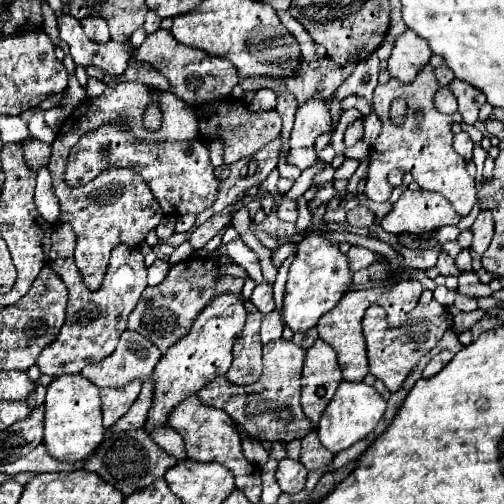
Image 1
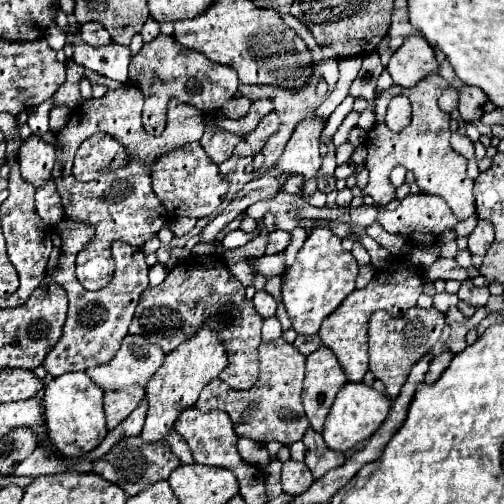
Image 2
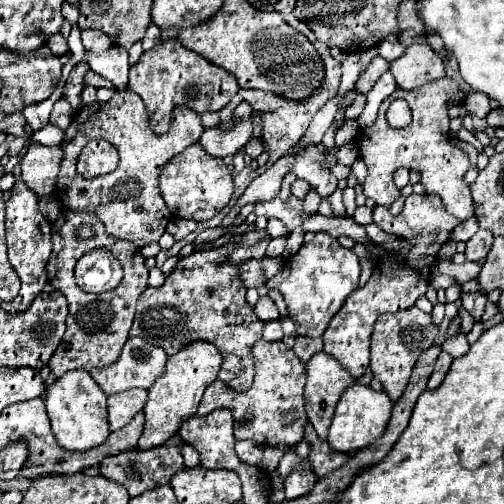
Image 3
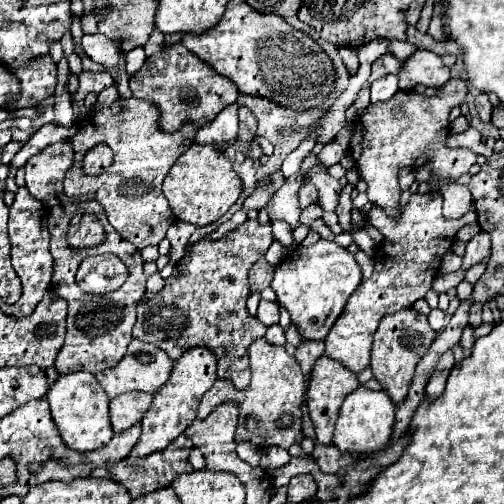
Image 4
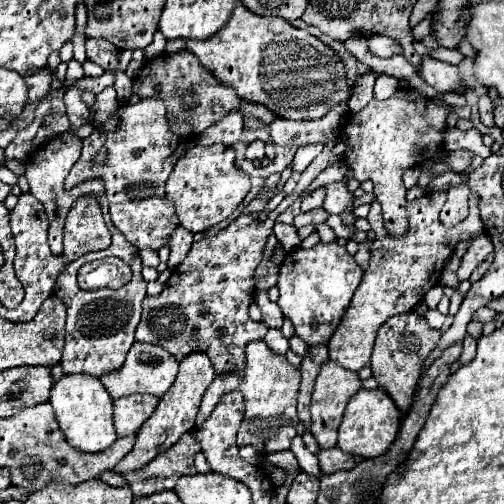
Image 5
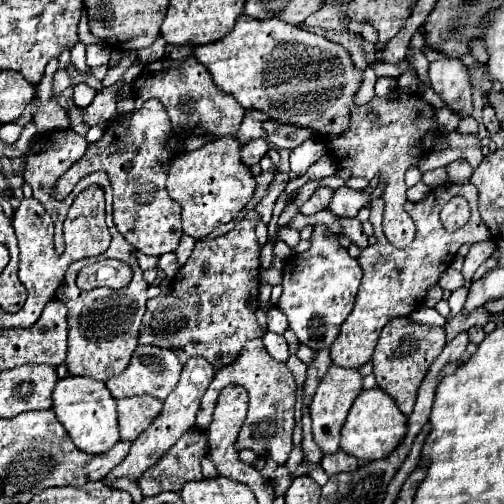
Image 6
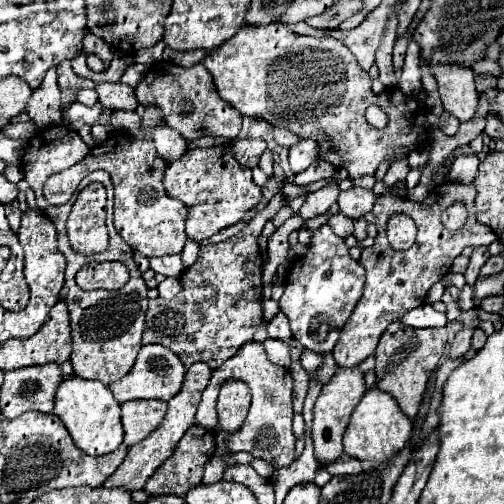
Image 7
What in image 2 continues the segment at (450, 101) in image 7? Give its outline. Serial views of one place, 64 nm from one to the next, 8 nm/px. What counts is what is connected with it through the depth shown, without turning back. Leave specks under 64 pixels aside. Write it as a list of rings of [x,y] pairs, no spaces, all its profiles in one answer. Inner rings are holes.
[[[408,36],[386,68],[398,86],[410,88],[428,72],[438,72],[438,62],[432,46],[422,36]]]

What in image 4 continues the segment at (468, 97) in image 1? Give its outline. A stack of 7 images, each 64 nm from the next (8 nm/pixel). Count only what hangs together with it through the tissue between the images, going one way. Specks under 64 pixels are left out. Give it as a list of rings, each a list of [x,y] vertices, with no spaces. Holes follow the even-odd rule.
[[[478,94],[476,100],[474,100],[474,106],[476,106],[478,116],[480,116],[484,122],[488,122],[488,120],[490,120],[490,112],[492,112],[492,104],[490,104],[488,96],[486,96],[486,94]]]

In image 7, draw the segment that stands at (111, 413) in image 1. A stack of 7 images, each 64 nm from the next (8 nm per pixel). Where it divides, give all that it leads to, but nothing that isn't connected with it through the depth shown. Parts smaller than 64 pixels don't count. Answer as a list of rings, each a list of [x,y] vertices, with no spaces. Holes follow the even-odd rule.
[[[132,400],[120,404],[124,424],[124,444],[134,446],[148,432],[152,432],[166,414],[166,402],[162,400]]]

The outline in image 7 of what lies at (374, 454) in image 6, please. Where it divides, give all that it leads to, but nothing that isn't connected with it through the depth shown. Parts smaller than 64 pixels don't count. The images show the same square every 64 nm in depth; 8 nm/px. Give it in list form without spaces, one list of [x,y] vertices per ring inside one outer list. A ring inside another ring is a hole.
[[[372,388],[366,390],[360,404],[354,408],[350,416],[348,428],[344,432],[344,452],[358,460],[384,462],[390,460],[396,452],[400,452],[400,448],[404,448],[404,444],[410,440],[410,436],[412,420],[404,412],[400,412],[396,400],[388,392]]]

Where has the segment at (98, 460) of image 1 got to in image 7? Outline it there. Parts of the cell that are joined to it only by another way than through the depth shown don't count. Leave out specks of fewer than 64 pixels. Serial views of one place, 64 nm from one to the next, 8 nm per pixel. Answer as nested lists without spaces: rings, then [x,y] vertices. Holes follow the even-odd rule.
[[[192,426],[182,440],[178,442],[178,446],[174,448],[172,456],[148,478],[148,484],[144,486],[148,496],[160,496],[160,494],[176,494],[176,496],[184,496],[184,492],[188,492],[188,488],[196,486],[202,482],[202,472],[204,472],[204,464],[206,460],[214,454],[214,430],[210,428],[200,428],[200,426]]]

